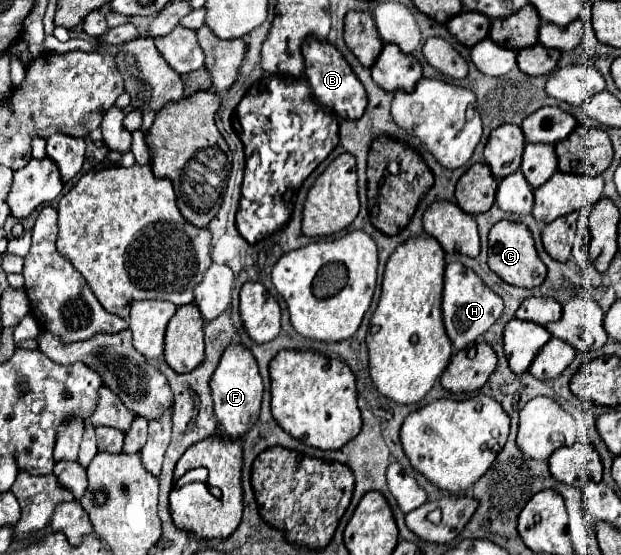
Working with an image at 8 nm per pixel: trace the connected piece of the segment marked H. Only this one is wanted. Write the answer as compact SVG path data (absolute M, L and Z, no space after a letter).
M457 261L447 265L445 289L443 289L443 319L445 319L447 335L455 349L479 341L481 335L501 317L501 311L503 311L503 299L497 293L493 293L473 269Z

